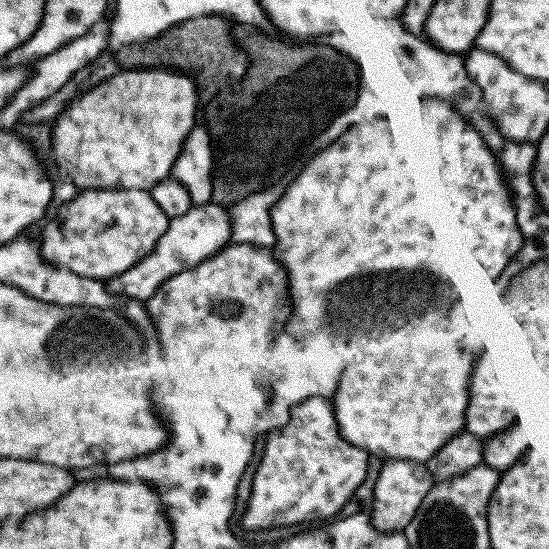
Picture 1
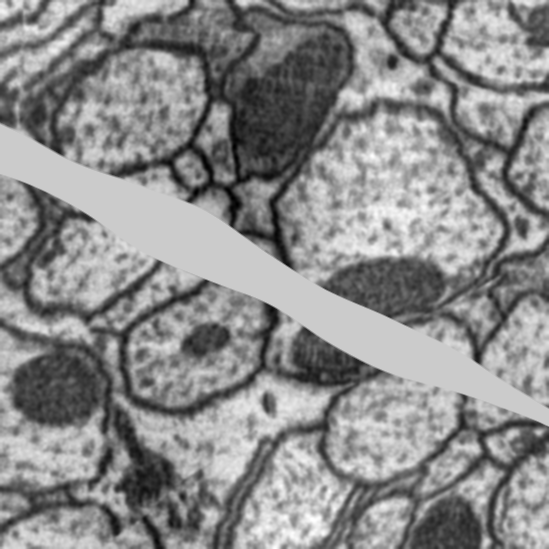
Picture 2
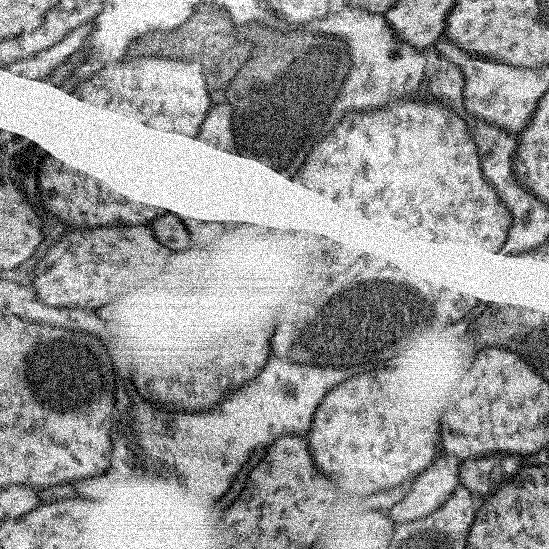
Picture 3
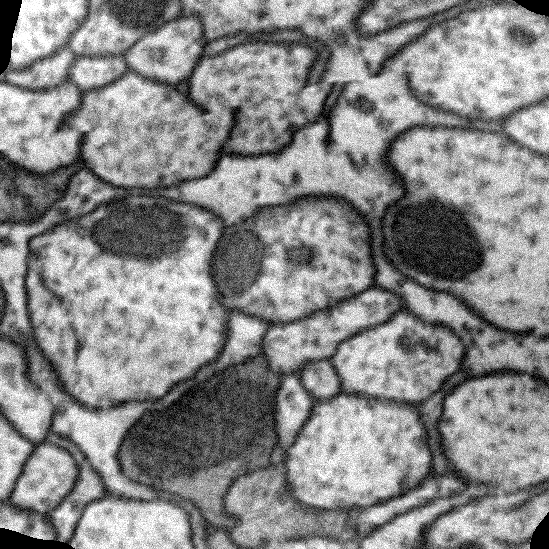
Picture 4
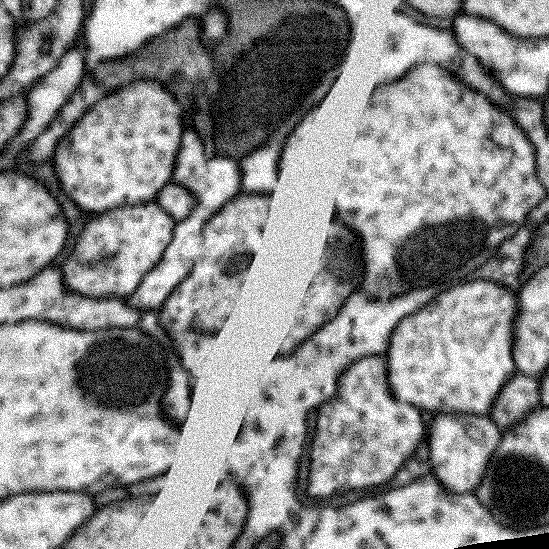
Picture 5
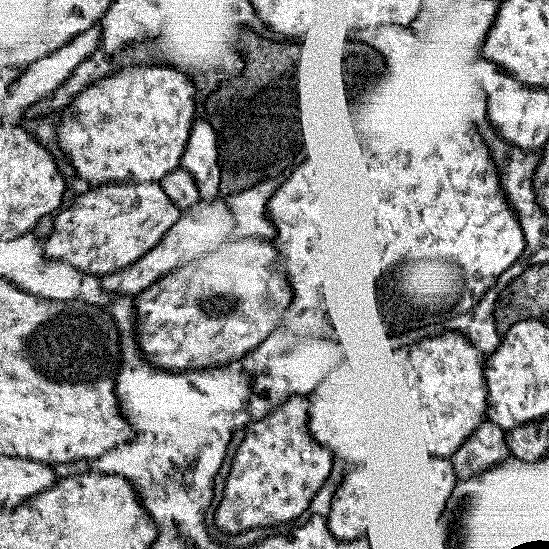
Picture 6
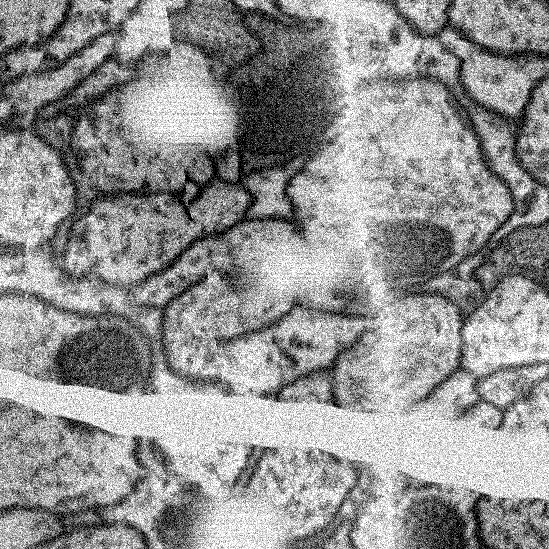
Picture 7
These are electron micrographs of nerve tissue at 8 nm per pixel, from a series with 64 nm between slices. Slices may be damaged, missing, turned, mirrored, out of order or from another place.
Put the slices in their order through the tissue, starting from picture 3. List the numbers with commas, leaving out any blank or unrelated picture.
3, 2, 7, 6, 1, 5, 4

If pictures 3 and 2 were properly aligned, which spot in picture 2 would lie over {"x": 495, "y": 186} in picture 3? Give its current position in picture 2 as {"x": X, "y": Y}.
{"x": 482, "y": 199}

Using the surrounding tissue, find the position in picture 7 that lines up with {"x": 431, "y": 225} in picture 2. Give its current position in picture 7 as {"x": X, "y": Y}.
{"x": 435, "y": 194}

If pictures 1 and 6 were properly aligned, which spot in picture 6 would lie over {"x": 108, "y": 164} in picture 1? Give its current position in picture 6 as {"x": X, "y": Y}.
{"x": 123, "y": 154}

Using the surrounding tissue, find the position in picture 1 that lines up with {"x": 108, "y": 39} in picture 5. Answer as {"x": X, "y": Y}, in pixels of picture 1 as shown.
{"x": 142, "y": 14}

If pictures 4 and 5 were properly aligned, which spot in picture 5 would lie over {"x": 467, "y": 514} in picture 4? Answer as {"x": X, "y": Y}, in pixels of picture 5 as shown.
{"x": 8, "y": 130}

